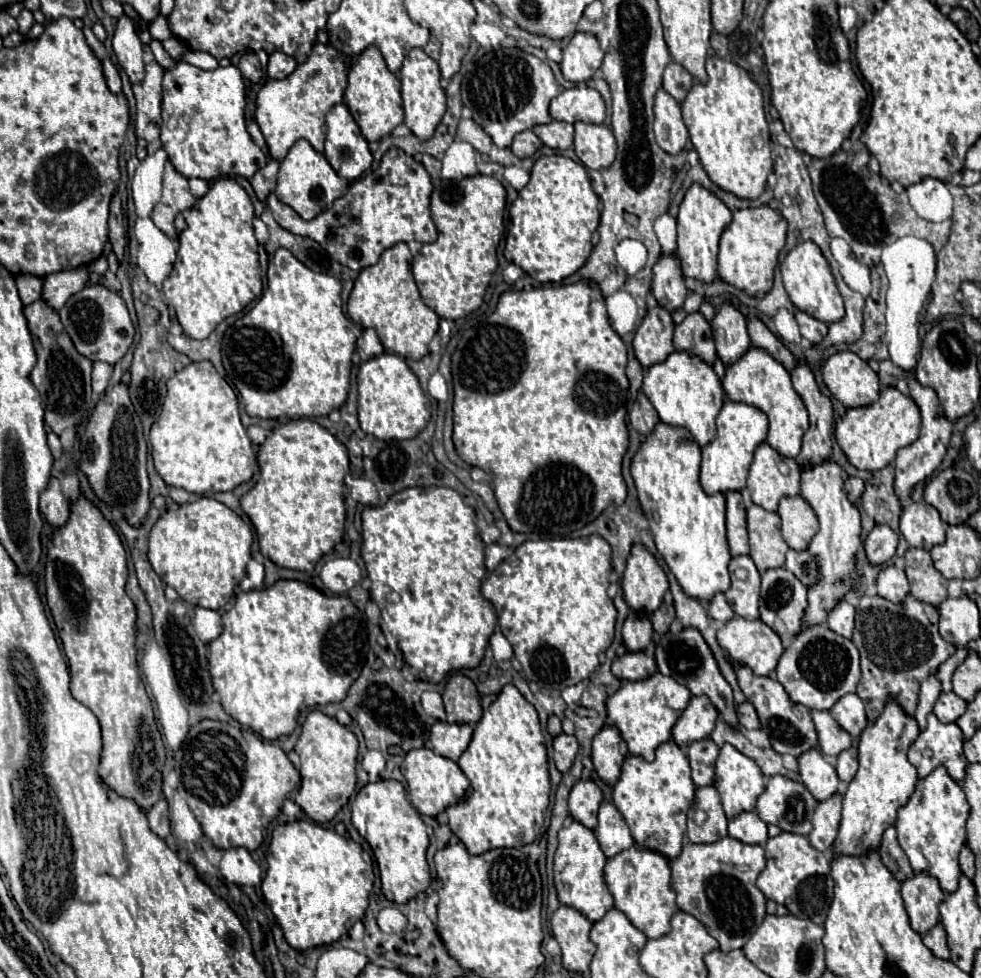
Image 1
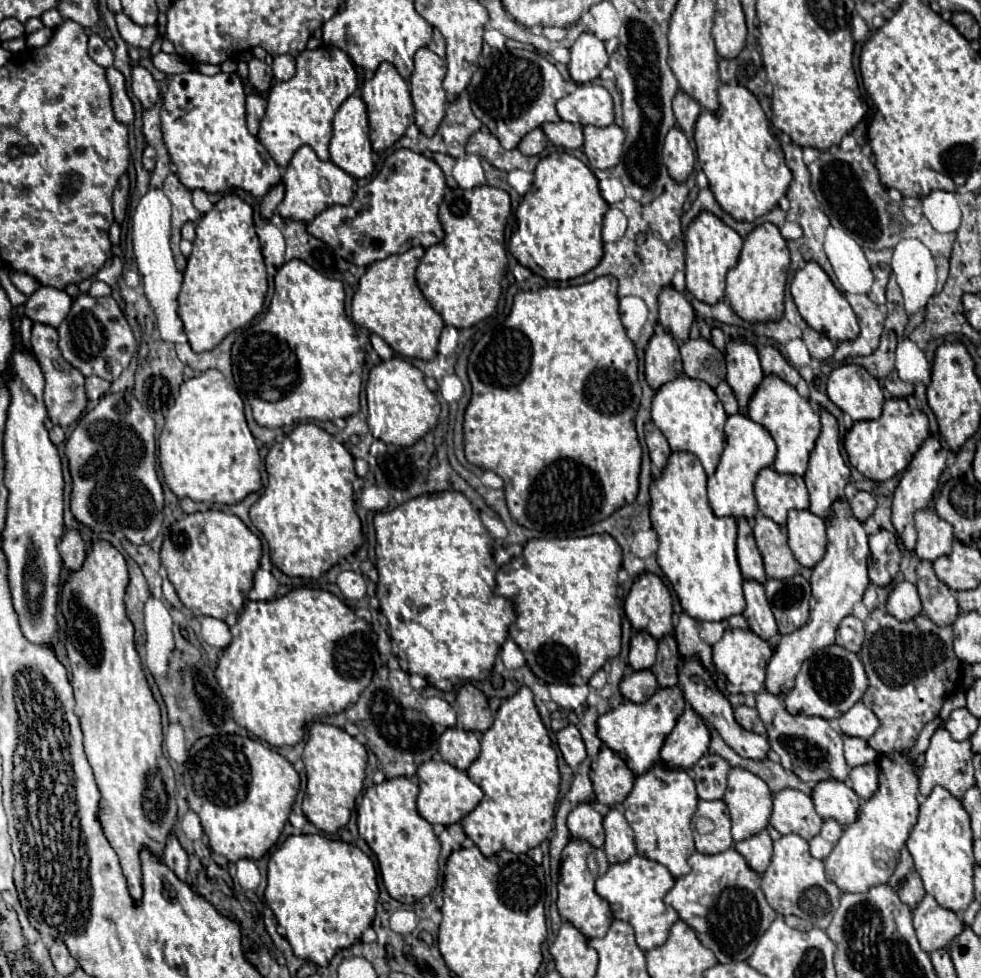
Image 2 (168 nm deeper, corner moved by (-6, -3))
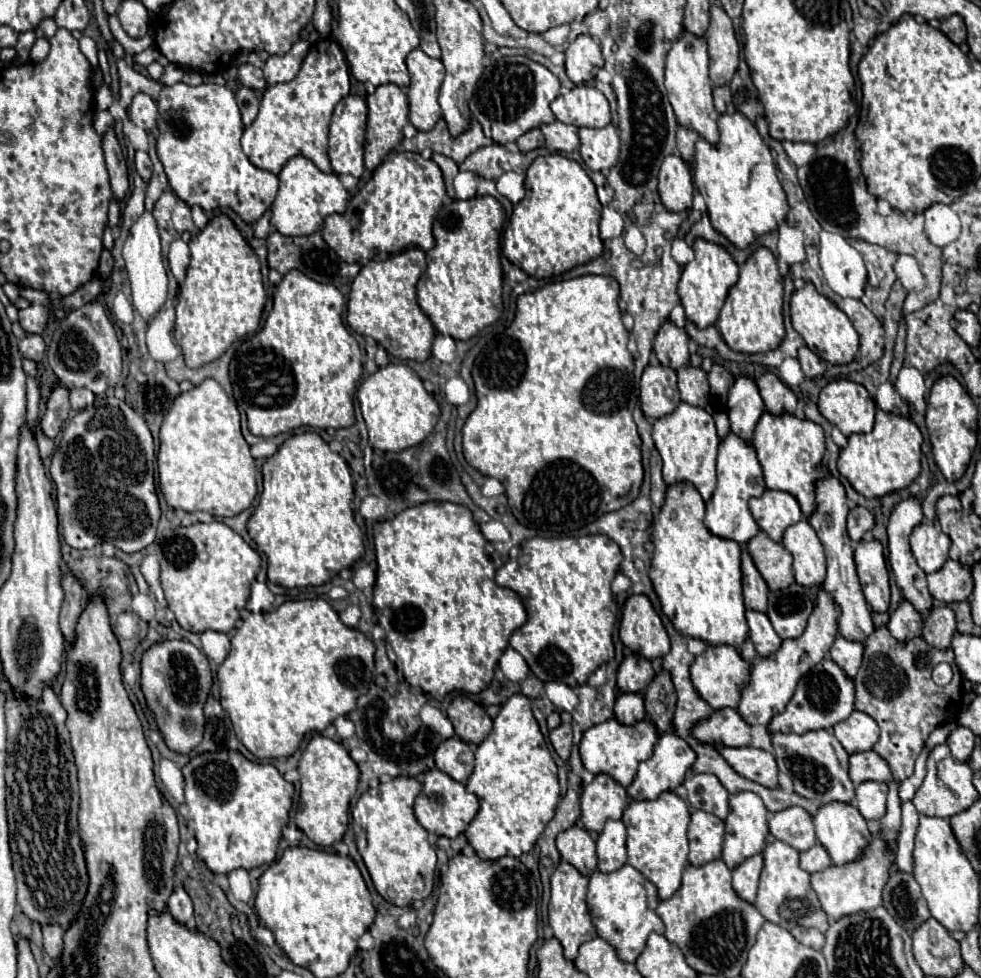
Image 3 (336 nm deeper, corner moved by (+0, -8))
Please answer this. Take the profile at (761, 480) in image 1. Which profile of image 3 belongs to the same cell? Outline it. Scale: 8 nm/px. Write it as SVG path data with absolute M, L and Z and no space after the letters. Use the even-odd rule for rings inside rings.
M766 490L762 498L750 498L750 512L760 530L764 530L774 542L782 540L788 526L802 520L798 500L780 490Z

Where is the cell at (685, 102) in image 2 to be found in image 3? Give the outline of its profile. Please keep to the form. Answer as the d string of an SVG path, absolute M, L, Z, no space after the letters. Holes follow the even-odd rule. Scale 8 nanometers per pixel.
M678 126L678 152L680 152L680 158L686 162L686 164L692 164L694 162L694 144L698 142L698 134L694 134L694 130L686 130L682 126Z

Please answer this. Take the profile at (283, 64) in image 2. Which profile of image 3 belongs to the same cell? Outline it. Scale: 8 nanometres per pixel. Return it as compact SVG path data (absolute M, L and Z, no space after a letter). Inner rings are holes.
M300 39L288 54L284 56L270 56L262 70L264 70L264 78L266 78L267 84L278 84L278 82L290 82L300 66L302 66L302 60L304 56L308 54L311 45L308 40Z

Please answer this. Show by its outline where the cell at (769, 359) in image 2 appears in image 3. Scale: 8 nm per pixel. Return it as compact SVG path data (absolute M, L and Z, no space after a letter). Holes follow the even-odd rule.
M772 372L764 374L758 382L758 390L760 390L760 396L766 404L766 410L774 416L780 416L784 412L788 414L794 414L796 410L796 396L794 392L780 382L778 376L774 376Z

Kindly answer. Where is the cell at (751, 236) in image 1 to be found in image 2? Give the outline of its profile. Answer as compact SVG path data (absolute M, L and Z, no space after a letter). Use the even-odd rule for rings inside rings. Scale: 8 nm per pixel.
M762 223L744 237L736 267L726 275L726 301L746 321L776 321L784 311L786 271L790 267L788 241L774 223Z

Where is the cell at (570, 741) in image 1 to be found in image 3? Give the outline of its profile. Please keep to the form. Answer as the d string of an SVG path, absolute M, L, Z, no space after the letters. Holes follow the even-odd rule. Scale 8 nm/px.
M562 722L558 728L554 728L554 730L550 732L550 742L552 742L556 754L558 754L562 760L568 760L570 748L572 748L572 726Z

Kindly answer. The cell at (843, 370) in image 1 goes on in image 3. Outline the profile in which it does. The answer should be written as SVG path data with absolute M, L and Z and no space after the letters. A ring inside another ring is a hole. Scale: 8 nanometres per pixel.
M836 380L822 388L818 408L822 416L844 436L866 434L874 426L876 404L864 386L850 380Z

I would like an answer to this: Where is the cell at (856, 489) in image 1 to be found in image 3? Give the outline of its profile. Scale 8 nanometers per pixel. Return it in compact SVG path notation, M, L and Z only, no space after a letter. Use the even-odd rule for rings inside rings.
M856 506L856 508L850 510L850 514L848 514L848 534L854 542L860 542L864 538L864 534L872 528L874 528L874 516L866 508Z

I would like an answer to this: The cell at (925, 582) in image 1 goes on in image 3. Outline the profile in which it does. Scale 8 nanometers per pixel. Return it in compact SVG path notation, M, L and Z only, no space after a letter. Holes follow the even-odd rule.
M934 606L932 614L924 620L922 638L938 650L948 650L954 634L956 634L954 612L948 606Z

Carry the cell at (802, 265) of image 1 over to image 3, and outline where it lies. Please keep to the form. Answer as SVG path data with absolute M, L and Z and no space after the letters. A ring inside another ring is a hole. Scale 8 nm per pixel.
M806 284L802 290L796 290L792 294L790 316L792 316L794 330L804 338L806 346L822 360L830 364L848 364L856 358L858 332L854 330L848 316L838 306L834 306L828 298L818 294L812 284Z

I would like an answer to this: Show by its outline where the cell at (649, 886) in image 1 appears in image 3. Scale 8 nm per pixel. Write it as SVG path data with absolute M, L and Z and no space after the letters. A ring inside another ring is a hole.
M624 864L620 870L610 874L594 872L588 882L588 908L598 936L614 946L622 962L634 962L644 950L650 932L664 934L664 922L656 914L656 886L630 864Z

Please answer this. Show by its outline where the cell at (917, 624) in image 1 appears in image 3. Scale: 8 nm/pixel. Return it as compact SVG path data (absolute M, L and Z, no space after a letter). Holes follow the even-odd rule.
M876 628L866 640L864 660L854 678L854 688L856 710L870 714L880 726L880 738L874 744L874 752L886 758L898 782L914 774L914 760L928 736L938 726L954 722L962 704L962 676L954 662L954 652L934 650L934 646L928 646L922 638L898 642L886 628ZM940 662L948 662L954 670L954 678L948 686L938 686L932 680L932 670Z

